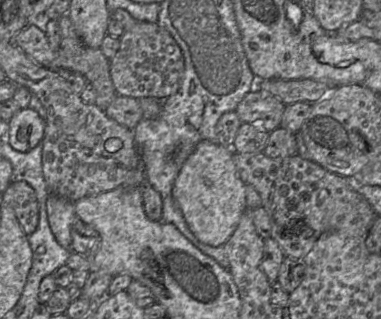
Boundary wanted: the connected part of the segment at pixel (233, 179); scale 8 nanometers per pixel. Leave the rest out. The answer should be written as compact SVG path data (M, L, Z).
M216 141L199 142L186 159L173 184L172 196L187 226L206 245L224 245L247 209L245 183L240 179L231 147Z

